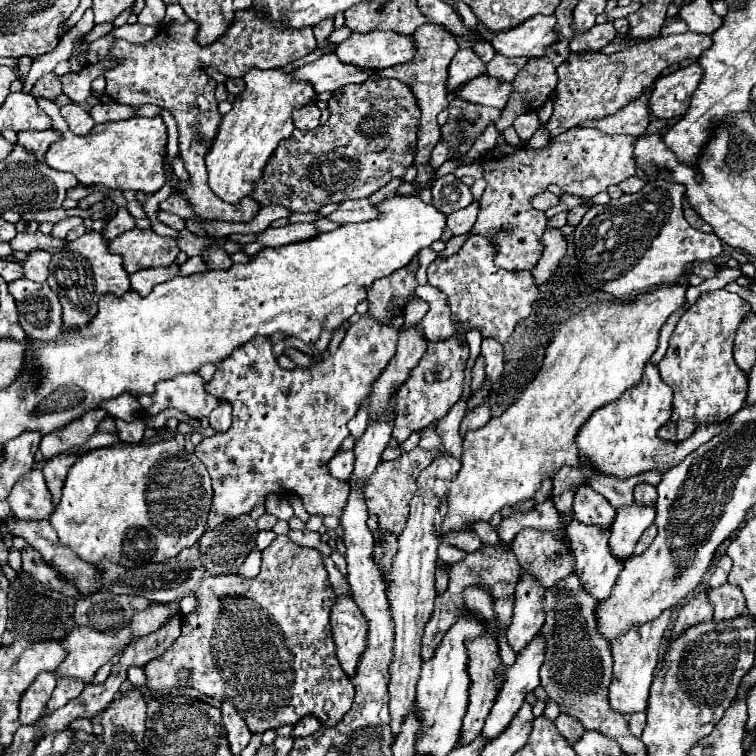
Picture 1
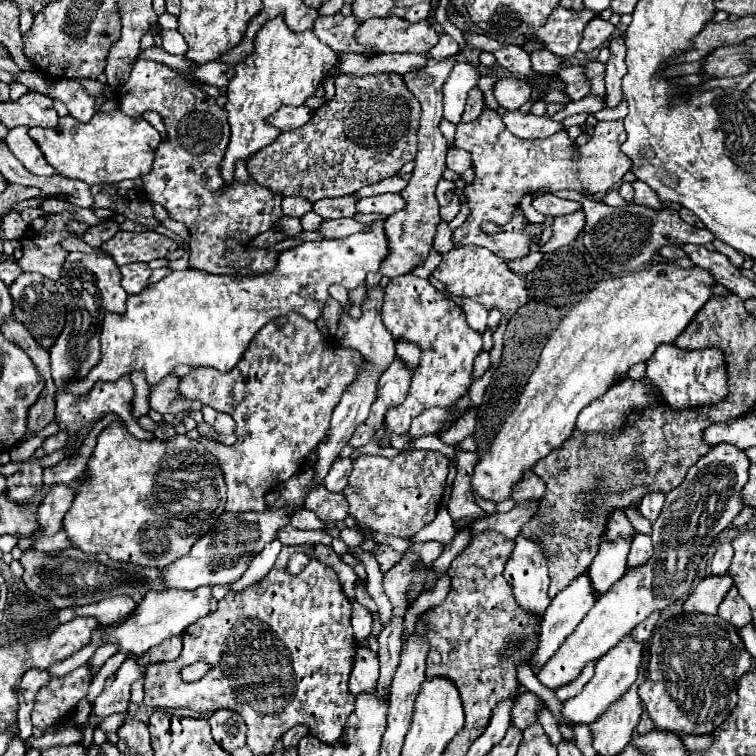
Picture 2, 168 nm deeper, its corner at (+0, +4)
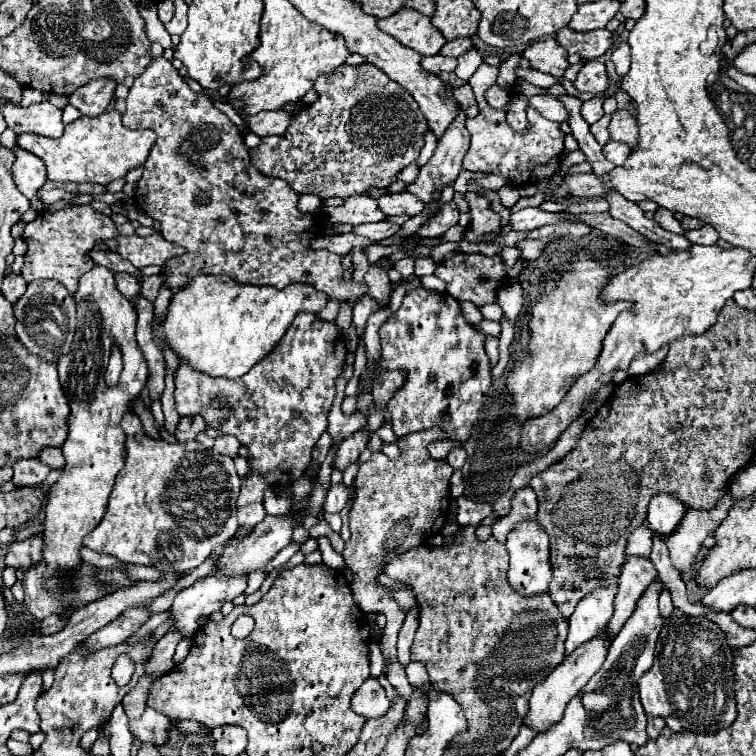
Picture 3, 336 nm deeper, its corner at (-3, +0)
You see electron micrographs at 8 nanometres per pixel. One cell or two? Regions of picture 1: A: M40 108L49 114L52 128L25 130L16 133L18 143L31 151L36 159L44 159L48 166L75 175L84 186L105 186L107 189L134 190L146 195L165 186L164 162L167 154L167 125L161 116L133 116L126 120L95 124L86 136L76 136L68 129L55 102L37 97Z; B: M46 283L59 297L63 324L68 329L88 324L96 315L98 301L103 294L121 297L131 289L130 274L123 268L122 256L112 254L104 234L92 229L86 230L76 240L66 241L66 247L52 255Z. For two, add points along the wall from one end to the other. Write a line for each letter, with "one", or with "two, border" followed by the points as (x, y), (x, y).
A: two, border (52, 127), (57, 129), (61, 136), (46, 150), (43, 154), (44, 158)
B: one

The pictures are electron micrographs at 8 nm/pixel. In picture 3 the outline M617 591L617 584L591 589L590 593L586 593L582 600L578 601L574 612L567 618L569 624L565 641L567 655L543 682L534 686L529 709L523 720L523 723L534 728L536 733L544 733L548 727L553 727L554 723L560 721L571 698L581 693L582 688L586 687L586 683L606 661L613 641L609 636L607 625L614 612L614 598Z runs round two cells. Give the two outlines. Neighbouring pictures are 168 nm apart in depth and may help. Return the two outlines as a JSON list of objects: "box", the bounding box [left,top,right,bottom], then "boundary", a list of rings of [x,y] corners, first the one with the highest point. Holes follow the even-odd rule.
[{"box":[565,584,617,655],"boundary":[[[617,584],[595,587],[578,601],[574,612],[567,618],[569,624],[565,641],[567,655],[607,627],[614,612],[617,591]]]},{"box":[523,627,613,733],"boundary":[[[609,627],[603,628],[596,636],[591,637],[591,640],[583,642],[582,645],[575,648],[546,676],[543,682],[534,686],[529,700],[529,709],[523,723],[534,728],[536,733],[544,733],[548,730],[548,727],[553,727],[554,723],[560,721],[571,698],[581,693],[582,688],[586,687],[586,683],[594,677],[594,674],[602,668],[606,661],[606,656],[608,656],[613,641],[608,630]]]}]

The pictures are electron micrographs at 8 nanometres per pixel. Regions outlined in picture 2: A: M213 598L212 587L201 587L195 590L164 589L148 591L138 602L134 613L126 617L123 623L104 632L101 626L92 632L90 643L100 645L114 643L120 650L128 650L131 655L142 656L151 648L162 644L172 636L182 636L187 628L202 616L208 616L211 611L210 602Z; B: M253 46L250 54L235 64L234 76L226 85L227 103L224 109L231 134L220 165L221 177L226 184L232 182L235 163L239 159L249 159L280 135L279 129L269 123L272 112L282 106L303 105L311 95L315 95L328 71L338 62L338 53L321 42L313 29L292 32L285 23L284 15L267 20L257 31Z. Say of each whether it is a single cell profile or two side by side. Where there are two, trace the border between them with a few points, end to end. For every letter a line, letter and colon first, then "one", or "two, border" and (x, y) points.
A: one
B: one

